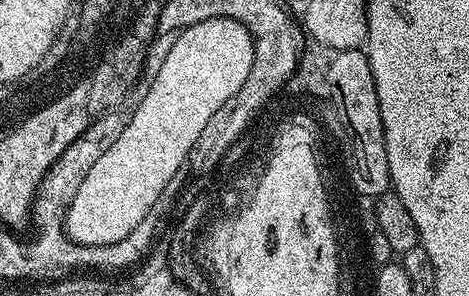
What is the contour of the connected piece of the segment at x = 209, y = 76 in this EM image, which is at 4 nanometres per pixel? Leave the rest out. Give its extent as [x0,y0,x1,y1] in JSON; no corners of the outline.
[66,17,255,245]

